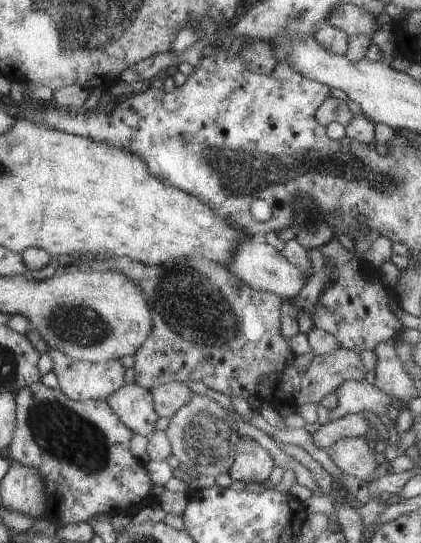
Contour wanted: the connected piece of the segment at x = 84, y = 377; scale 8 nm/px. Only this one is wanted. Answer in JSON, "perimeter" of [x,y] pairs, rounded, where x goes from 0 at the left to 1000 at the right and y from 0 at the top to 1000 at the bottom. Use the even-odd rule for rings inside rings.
{"perimeter":[[[114,641],[112,654],[121,659],[121,680],[138,702],[138,713],[164,733],[178,738],[247,737],[264,727],[292,703],[297,678],[285,663],[211,669],[197,663],[171,663],[138,643]]]}

